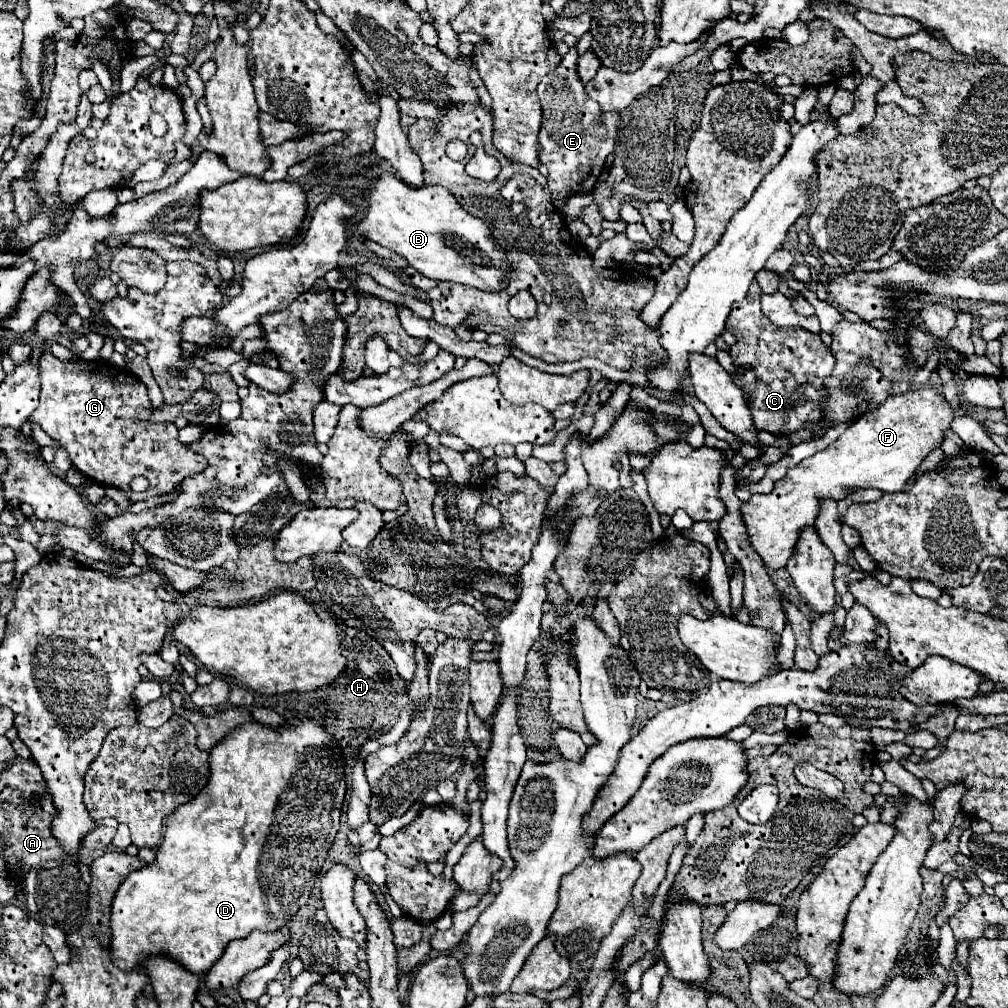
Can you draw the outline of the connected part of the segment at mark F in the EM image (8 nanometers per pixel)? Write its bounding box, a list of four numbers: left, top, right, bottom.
[743,389,953,569]

